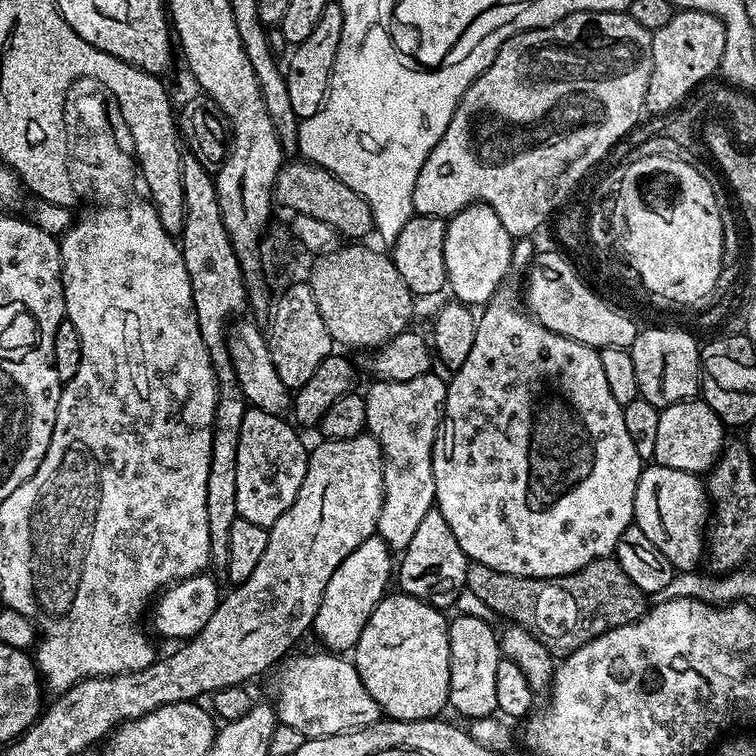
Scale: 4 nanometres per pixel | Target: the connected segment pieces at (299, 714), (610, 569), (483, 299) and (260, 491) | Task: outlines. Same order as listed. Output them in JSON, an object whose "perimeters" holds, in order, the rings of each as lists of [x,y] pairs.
{"perimeters":[[[[327,650],[312,652],[309,656],[292,654],[279,665],[276,676],[276,700],[274,707],[279,723],[294,726],[305,738],[314,736],[333,736],[339,732],[352,732],[367,724],[381,719],[382,713],[378,702],[370,698],[370,690],[362,686],[362,678],[358,674],[355,663],[340,654],[333,654]]],[[[614,558],[595,560],[574,574],[554,578],[502,574],[490,570],[490,566],[469,563],[464,586],[468,593],[475,596],[478,601],[484,602],[497,617],[505,616],[505,621],[522,625],[527,632],[534,634],[534,638],[543,642],[553,654],[573,652],[586,642],[606,634],[612,628],[623,624],[634,624],[637,618],[643,616],[650,607],[649,597],[641,588],[634,586],[630,578],[626,578],[626,570],[622,570],[622,566]]],[[[474,203],[455,212],[447,221],[446,274],[447,287],[457,301],[469,306],[483,306],[491,300],[498,286],[509,275],[512,266],[514,237],[502,226],[498,214],[488,204]]],[[[249,407],[242,418],[242,434],[238,434],[238,510],[237,517],[258,522],[269,529],[298,498],[302,478],[306,478],[309,449],[304,449],[295,427],[284,416],[266,414],[266,410]]]]}

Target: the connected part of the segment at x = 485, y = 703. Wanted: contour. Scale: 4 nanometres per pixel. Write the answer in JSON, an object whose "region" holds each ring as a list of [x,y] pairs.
{"region":[[[467,614],[451,617],[448,626],[450,638],[450,690],[448,703],[451,711],[468,720],[493,715],[498,702],[498,662],[502,658],[497,629],[487,620]]]}

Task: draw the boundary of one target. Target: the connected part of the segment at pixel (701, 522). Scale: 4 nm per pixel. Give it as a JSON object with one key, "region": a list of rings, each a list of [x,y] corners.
{"region":[[[649,463],[641,471],[634,490],[632,519],[635,528],[642,530],[670,558],[673,569],[691,572],[701,567],[706,556],[706,529],[710,524],[710,493],[697,473]]]}

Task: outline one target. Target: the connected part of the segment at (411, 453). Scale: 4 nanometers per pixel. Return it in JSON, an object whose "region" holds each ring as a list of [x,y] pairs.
{"region":[[[429,374],[427,376],[419,376],[418,378],[410,378],[410,382],[390,382],[389,380],[376,380],[373,388],[366,392],[364,401],[366,402],[366,418],[368,419],[367,431],[380,443],[380,449],[384,455],[384,501],[382,502],[382,514],[378,514],[378,526],[376,531],[383,540],[388,543],[388,547],[393,550],[403,550],[406,546],[410,546],[410,538],[414,538],[414,533],[418,531],[418,525],[421,524],[422,518],[426,518],[428,512],[433,511],[436,503],[436,491],[434,490],[434,466],[432,465],[432,451],[436,449],[436,442],[442,432],[442,417],[444,415],[444,403],[446,402],[446,394],[448,386],[445,377],[436,376],[437,374]]]}

